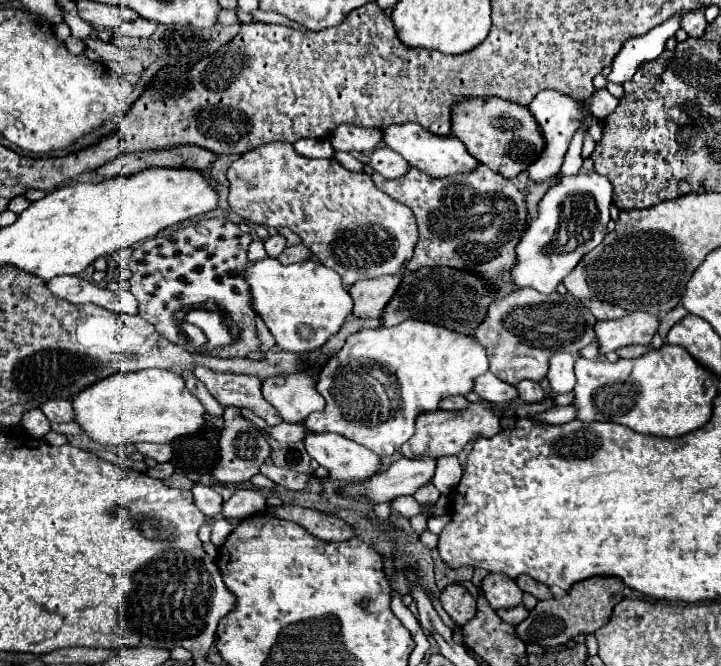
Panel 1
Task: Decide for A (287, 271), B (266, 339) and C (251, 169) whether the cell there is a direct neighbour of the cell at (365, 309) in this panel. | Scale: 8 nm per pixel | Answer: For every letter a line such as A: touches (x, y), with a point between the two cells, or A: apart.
A: touches (351, 298)
B: apart
C: touches (374, 278)

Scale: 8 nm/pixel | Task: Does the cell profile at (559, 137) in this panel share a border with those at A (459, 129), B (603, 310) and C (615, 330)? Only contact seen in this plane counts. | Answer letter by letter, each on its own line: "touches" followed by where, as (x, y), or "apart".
A: touches (540, 135)
B: apart
C: apart

